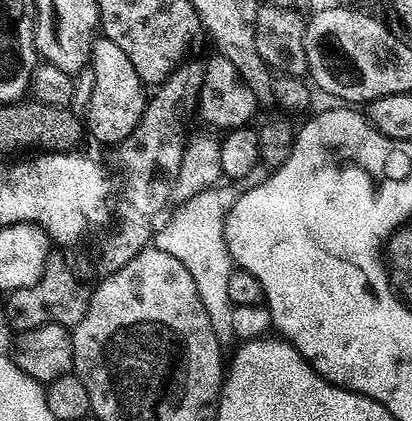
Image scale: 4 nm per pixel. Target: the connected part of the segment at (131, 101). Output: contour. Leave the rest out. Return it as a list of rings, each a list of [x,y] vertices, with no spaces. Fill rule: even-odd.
[[[98,39],[93,42],[91,73],[92,69],[91,84],[94,90],[87,114],[87,133],[99,144],[115,147],[120,141],[127,139],[131,131],[135,131],[145,110],[147,89],[142,85],[139,74],[135,72],[131,59],[127,59],[127,54],[110,41]]]

